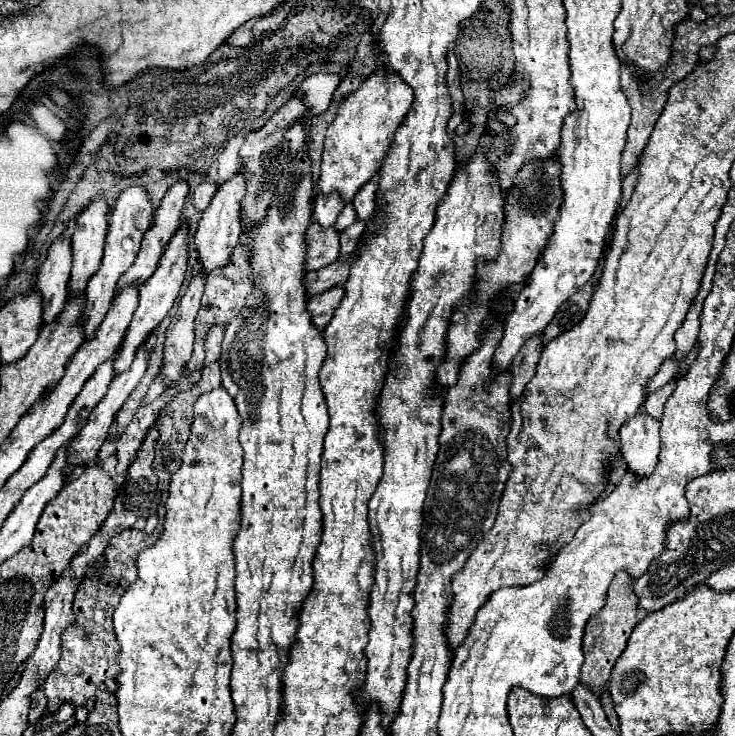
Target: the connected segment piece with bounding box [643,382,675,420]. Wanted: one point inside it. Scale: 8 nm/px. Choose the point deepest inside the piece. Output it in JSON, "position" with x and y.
{"position":[653,405]}

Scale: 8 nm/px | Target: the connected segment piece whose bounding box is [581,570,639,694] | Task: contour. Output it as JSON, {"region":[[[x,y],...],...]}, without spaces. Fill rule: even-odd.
{"region":[[[619,570],[609,586],[605,606],[599,610],[597,616],[589,618],[585,626],[585,636],[583,636],[583,654],[585,662],[581,666],[581,680],[595,692],[599,694],[603,688],[607,688],[607,682],[611,678],[611,670],[621,656],[621,652],[627,646],[627,640],[637,624],[637,594],[633,590],[633,576],[629,576],[627,570]]]}

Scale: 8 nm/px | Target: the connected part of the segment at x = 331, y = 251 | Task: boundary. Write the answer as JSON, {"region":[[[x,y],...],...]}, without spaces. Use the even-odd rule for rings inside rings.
{"region":[[[309,224],[305,232],[305,270],[321,270],[323,266],[329,266],[333,260],[339,258],[339,232],[333,228],[321,228],[319,224]]]}

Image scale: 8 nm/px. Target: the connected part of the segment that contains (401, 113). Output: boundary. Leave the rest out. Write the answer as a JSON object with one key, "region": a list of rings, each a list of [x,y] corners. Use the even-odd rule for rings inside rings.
{"region":[[[379,68],[371,74],[351,96],[347,96],[327,130],[325,150],[321,162],[319,188],[321,194],[337,192],[343,204],[351,204],[353,196],[365,186],[381,168],[381,158],[387,154],[393,132],[403,122],[409,106],[413,104],[413,90],[397,74],[387,74]]]}

